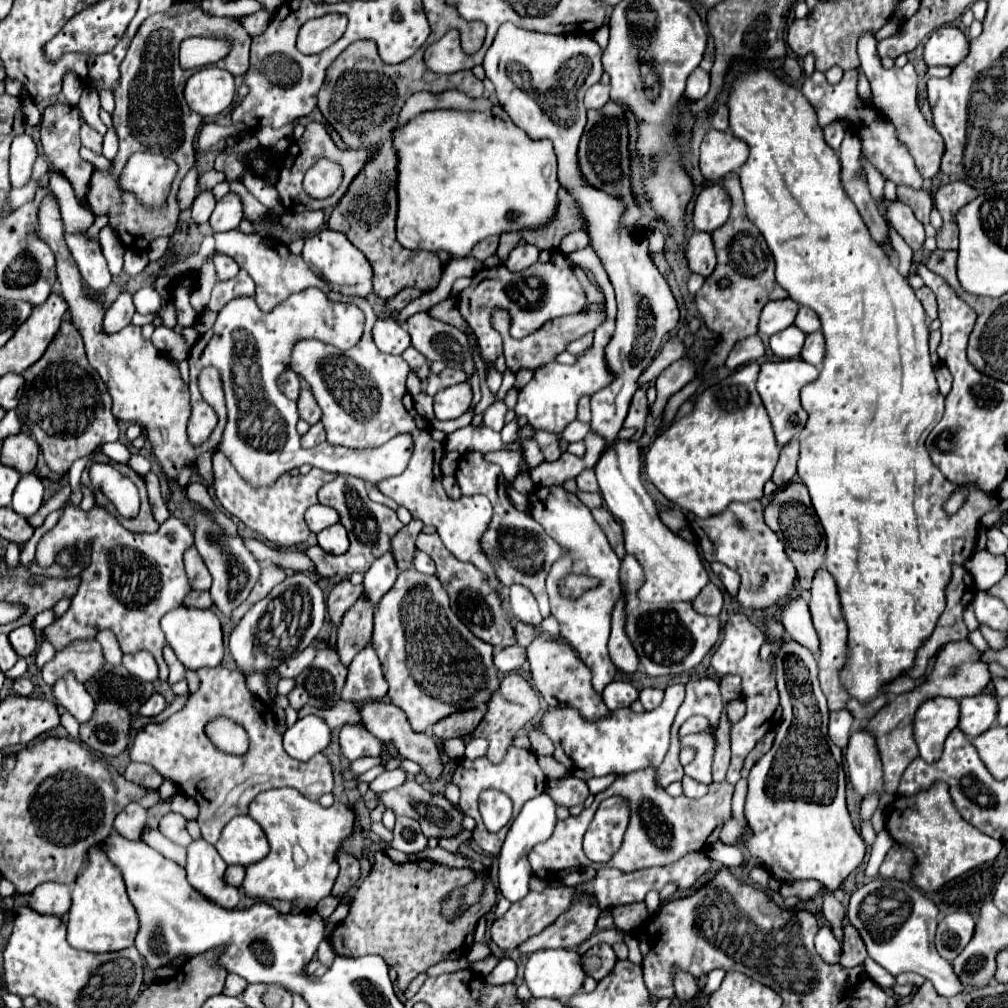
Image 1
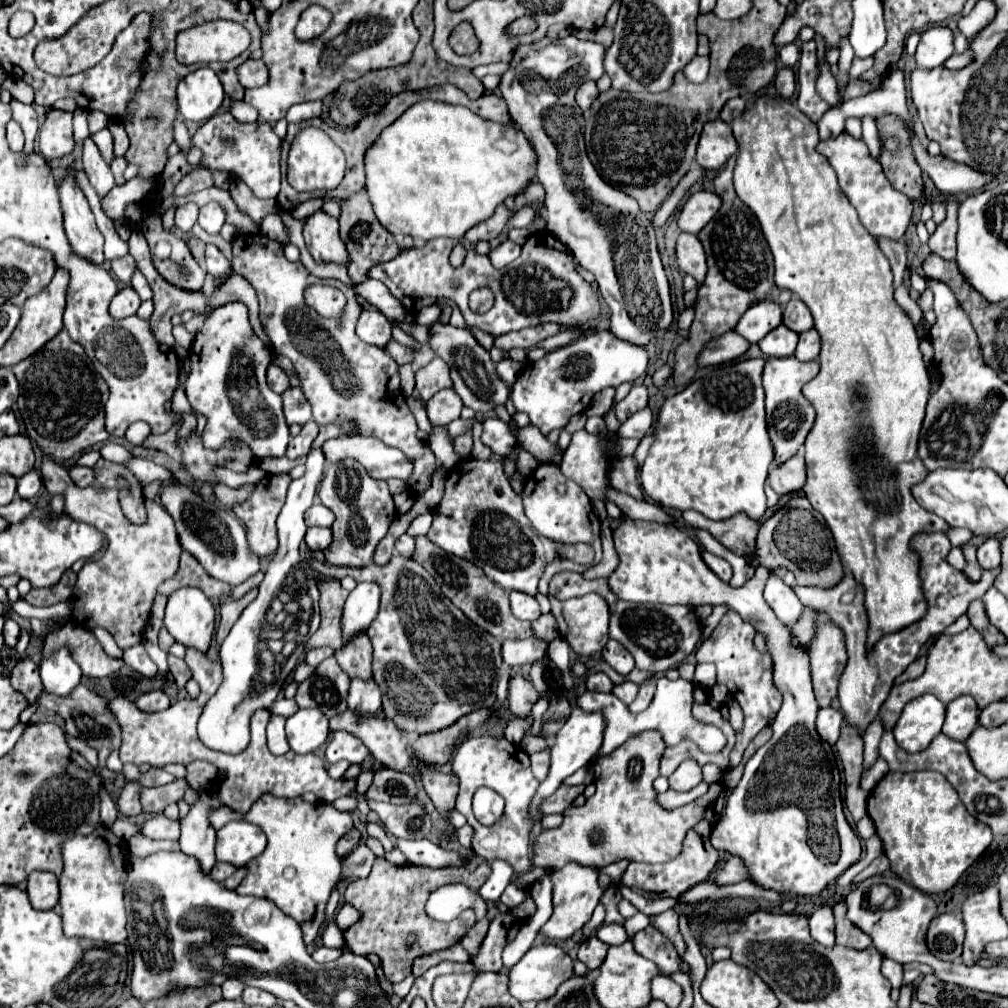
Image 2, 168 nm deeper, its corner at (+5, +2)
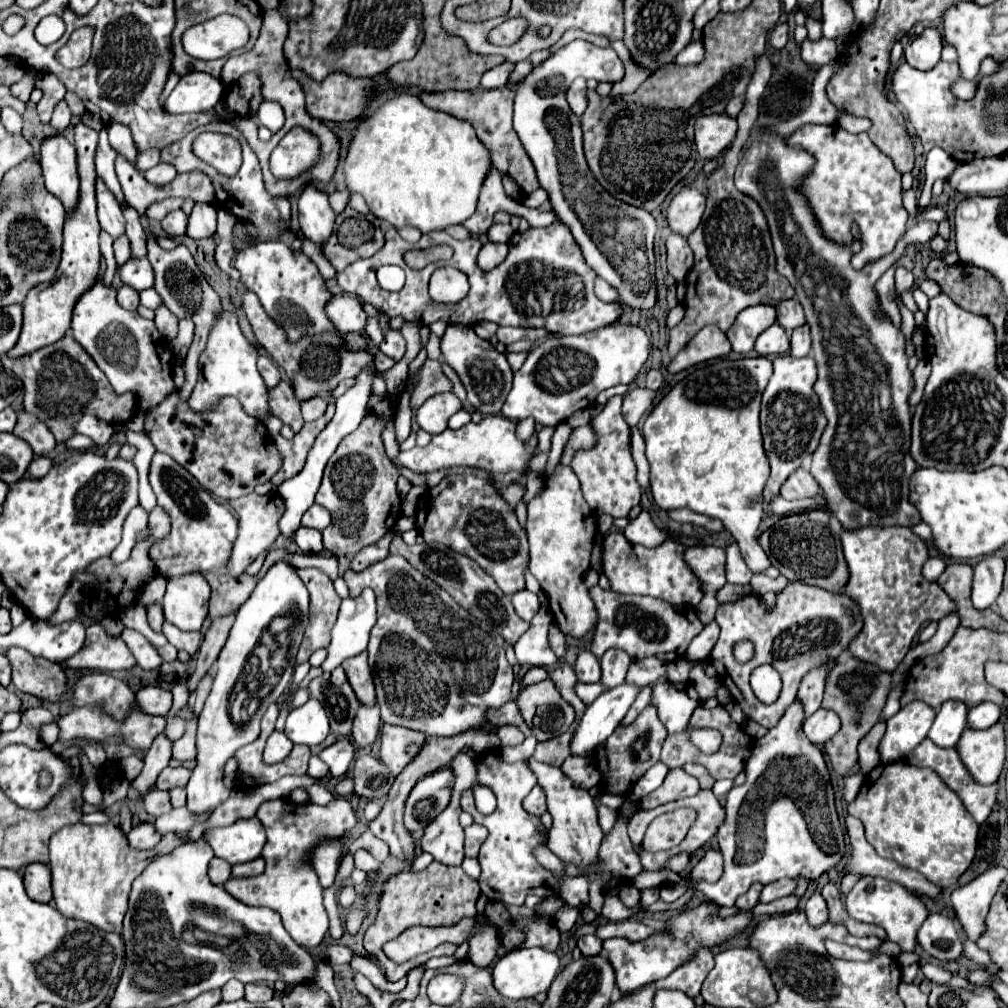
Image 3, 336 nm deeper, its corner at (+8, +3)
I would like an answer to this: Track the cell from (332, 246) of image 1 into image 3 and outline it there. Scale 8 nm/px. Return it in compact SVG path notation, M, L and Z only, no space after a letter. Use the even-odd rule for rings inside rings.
M304 187L304 191L300 191L298 223L300 231L308 239L318 243L320 247L326 245L334 229L334 217L336 213L328 203L326 193L322 193L316 187Z

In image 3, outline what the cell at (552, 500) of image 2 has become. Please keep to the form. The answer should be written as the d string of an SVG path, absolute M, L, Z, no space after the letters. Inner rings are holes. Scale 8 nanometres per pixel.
M558 465L556 471L544 479L538 495L528 501L526 531L530 541L530 573L538 579L548 597L556 625L566 635L582 639L586 633L594 631L598 623L596 605L582 581L584 573L590 569L598 525L596 513L584 501L580 481L570 467Z

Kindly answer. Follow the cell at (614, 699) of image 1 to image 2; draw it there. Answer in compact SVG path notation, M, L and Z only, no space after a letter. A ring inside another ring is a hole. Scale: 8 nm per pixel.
M597 672L597 674L589 674L587 676L587 690L589 692L611 692L613 682L609 680L607 674Z

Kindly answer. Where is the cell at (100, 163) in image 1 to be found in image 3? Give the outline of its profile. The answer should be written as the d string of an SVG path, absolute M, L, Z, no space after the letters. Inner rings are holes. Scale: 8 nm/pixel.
M148 149L148 151L142 151L138 153L138 159L132 163L140 173L148 171L150 167L158 165L160 163L160 151L158 149Z

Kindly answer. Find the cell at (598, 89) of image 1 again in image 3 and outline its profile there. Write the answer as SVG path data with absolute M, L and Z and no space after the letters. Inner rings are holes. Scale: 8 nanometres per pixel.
M576 79L572 83L572 87L568 87L568 91L566 91L566 99L568 99L568 105L572 107L572 111L576 111L576 115L582 115L588 105L586 79Z

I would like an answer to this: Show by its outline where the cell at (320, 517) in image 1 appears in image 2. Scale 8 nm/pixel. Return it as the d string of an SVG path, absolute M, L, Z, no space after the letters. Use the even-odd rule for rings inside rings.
M315 502L305 512L305 524L307 526L331 526L333 524L333 512L327 506L323 506L321 502Z

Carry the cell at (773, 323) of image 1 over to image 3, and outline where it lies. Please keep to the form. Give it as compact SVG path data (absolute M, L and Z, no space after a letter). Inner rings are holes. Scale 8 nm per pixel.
M760 304L744 309L736 323L728 329L728 339L732 343L732 351L748 353L754 347L756 337L776 323L776 308L773 305Z

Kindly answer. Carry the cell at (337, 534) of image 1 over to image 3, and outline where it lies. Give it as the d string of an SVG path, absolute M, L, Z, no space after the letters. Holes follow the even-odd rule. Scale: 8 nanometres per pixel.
M300 527L294 535L296 545L304 551L304 553L320 553L322 551L322 539L320 539L320 531L316 529L308 529L308 527Z

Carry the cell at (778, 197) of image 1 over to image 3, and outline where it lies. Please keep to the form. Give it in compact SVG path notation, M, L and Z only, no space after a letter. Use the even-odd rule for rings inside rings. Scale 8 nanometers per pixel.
M758 129L752 135L748 147L744 149L744 155L734 175L736 189L752 197L762 207L774 243L776 271L782 277L786 277L790 285L796 289L798 301L802 303L806 313L806 323L812 329L812 353L818 363L818 381L814 383L814 393L820 399L820 407L828 419L828 425L820 437L818 449L812 455L810 473L822 489L822 497L828 503L830 515L836 517L844 529L854 531L870 525L914 527L922 521L918 509L908 501L910 497L908 481L912 473L918 469L916 463L912 463L912 457L908 455L910 427L912 427L912 409L908 397L914 391L914 379L908 367L906 337L898 327L894 327L894 323L888 321L886 315L882 315L880 299L874 285L884 275L884 271L902 257L907 245L930 241L936 235L939 225L938 223L910 225L892 253L876 261L868 261L868 265L864 265L862 269L854 269L850 259L862 247L862 237L858 227L852 227L850 245L844 247L842 243L830 241L820 229L820 223L816 223L816 215L812 213L810 201L800 193L802 179L812 171L814 163L816 159L808 151L796 145L790 147L786 137L768 129Z

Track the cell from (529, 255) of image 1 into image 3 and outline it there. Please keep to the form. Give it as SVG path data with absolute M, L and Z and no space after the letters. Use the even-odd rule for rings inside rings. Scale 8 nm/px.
M484 243L478 257L478 267L484 271L498 267L508 255L508 243Z

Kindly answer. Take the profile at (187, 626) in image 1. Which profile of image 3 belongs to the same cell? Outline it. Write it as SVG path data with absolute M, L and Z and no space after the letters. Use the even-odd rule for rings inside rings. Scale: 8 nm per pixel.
M188 573L168 581L162 601L164 617L182 631L200 631L208 617L210 587L200 573Z

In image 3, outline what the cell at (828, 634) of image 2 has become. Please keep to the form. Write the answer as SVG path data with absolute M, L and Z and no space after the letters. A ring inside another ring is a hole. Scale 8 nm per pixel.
M828 661L820 667L814 667L810 669L802 683L800 683L800 689L798 689L798 699L804 703L806 707L806 715L812 715L814 711L820 709L820 703L822 703L822 693L824 693L824 683L826 683L826 677L832 669L836 661Z

